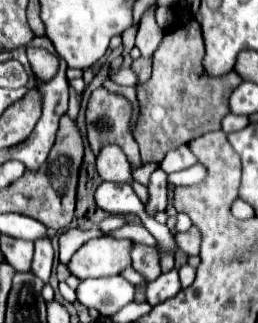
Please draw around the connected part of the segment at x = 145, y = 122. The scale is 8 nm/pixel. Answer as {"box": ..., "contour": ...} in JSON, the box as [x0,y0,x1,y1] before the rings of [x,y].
{"box":[134,18,242,164],"contour":[[[196,18],[188,26],[180,26],[164,34],[152,60],[152,76],[146,84],[136,86],[140,102],[140,118],[134,130],[134,140],[140,146],[142,162],[160,164],[162,158],[192,138],[206,132],[220,130],[220,118],[228,110],[228,98],[242,78],[236,72],[228,72],[224,78],[208,78],[202,70],[204,40]]]}

